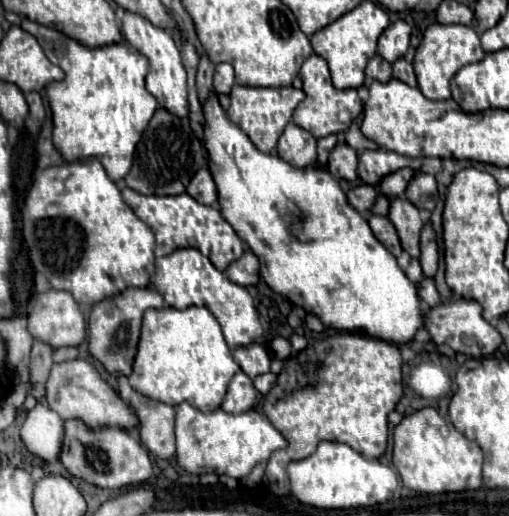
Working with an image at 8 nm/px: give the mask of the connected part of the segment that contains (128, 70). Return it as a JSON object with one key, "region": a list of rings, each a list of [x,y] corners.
{"region":[[[28,18],[22,20],[20,28],[34,34],[48,60],[64,70],[64,80],[52,82],[46,88],[54,120],[54,148],[66,162],[96,156],[114,182],[122,180],[132,168],[136,144],[158,108],[156,98],[144,86],[148,60],[138,52],[130,52],[124,42],[86,48],[58,30],[40,26]]]}

